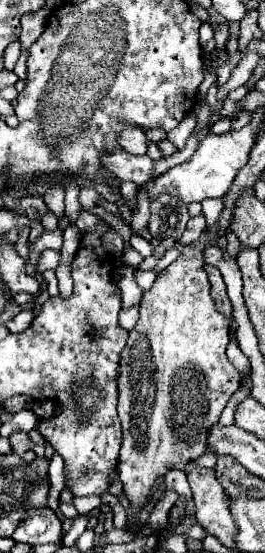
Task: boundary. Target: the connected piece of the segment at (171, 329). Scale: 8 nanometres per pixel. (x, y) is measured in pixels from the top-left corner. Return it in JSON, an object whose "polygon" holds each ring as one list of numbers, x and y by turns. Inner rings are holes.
{"polygon":[[206,227,200,239,194,241,194,245,184,245,178,259,142,295,140,319,130,331,128,343,120,357,118,417,122,423,124,439,120,449,118,473,124,487,124,495,128,497,132,507,132,515,126,523,130,531,140,531,144,527,138,517,138,509,142,509,146,501,150,501,152,487,156,485,156,481,172,469,188,471,188,465,206,451,206,437,210,425,214,425,220,419,220,413,224,411,228,399,240,387,240,377,226,359,228,323,210,299,210,283,204,271,204,249,208,245,218,245,218,231,212,227],[182,369,190,369,194,375,176,375]]}

